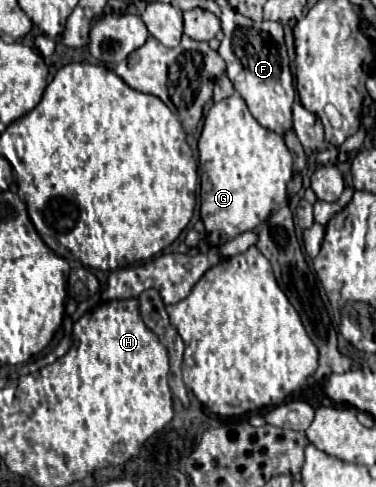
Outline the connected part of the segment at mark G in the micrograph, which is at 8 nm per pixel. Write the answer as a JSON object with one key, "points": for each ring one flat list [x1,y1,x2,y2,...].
{"points":[[239,93,209,109,199,137,200,215,209,245,219,247,219,239,233,239,263,223,285,201,291,177,293,157,283,137,261,127]]}

